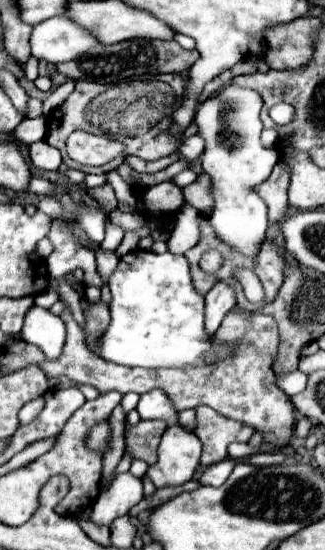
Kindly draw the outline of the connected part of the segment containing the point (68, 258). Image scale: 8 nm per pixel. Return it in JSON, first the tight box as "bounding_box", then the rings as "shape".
{"bounding_box":[47,224,105,288],"shape":[[[51,224],[49,240],[55,246],[53,254],[47,258],[47,272],[51,278],[63,278],[67,272],[71,272],[75,268],[83,268],[85,282],[89,286],[101,288],[105,284],[97,270],[95,252],[73,244],[73,240],[69,240],[69,236],[65,236],[65,228],[61,228],[61,224]]]}

